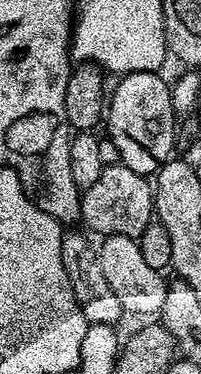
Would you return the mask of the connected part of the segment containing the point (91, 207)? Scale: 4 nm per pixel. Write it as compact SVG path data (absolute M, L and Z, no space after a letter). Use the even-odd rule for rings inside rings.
M122 164L105 165L98 179L79 194L80 221L104 237L139 238L154 217L154 189L149 178Z

